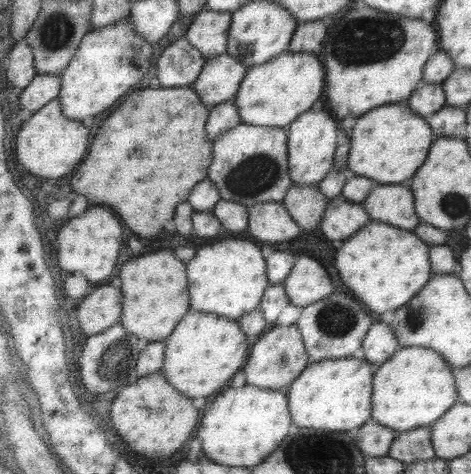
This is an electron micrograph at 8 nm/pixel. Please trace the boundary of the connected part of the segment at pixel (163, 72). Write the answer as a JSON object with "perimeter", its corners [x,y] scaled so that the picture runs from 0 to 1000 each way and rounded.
{"perimeter":[[[389,76],[363,91],[333,127],[331,160],[344,184],[401,184],[429,150],[437,127]]]}

